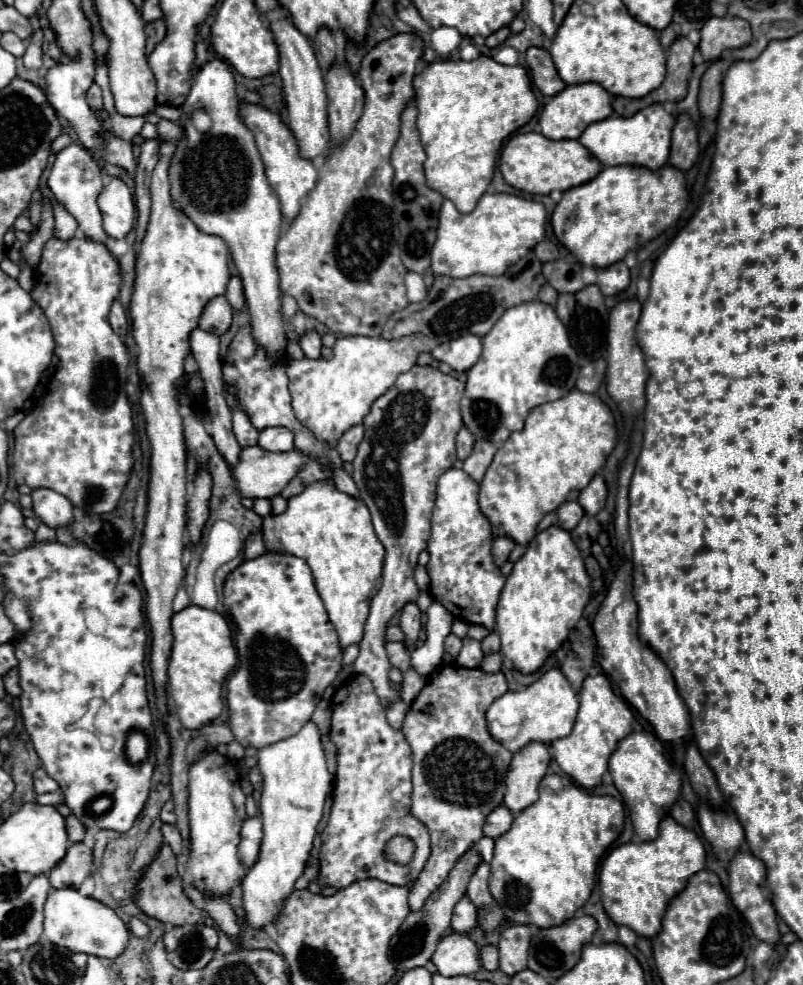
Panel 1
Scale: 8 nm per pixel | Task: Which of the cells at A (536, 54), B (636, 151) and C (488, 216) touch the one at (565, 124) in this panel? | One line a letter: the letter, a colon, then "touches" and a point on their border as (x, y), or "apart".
A: touches (556, 92)
B: touches (592, 122)
C: apart

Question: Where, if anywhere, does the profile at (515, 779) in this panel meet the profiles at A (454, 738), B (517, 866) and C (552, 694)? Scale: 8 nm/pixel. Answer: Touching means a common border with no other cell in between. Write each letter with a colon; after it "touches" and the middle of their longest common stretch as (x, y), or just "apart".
A: touches (505, 778)
B: touches (537, 792)
C: touches (530, 742)

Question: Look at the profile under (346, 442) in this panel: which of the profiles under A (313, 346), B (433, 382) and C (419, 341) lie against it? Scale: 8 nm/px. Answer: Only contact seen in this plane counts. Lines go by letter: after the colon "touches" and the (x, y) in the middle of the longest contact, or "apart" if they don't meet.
A: apart
B: touches (359, 443)
C: touches (345, 431)

